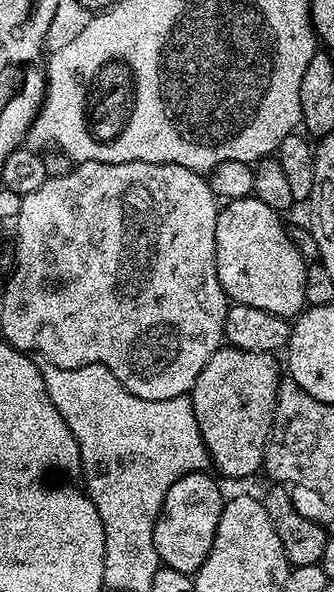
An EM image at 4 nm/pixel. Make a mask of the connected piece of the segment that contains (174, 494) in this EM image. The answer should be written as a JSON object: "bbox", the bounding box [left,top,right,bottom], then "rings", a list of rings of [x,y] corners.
{"bbox":[154,472,226,575],"rings":[[[197,472],[174,480],[154,524],[154,548],[161,563],[183,574],[195,575],[202,568],[218,532],[218,520],[226,498],[220,495],[220,486],[210,475]]]}

